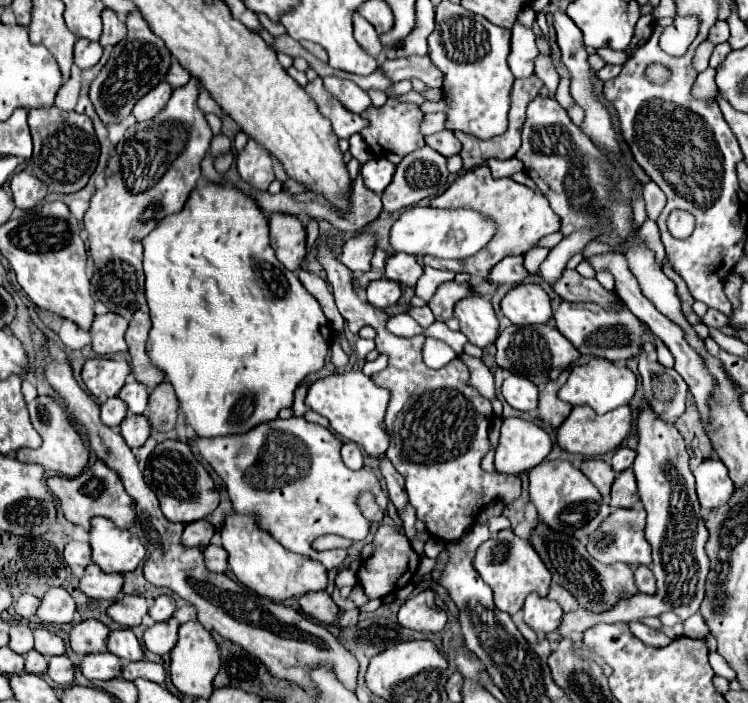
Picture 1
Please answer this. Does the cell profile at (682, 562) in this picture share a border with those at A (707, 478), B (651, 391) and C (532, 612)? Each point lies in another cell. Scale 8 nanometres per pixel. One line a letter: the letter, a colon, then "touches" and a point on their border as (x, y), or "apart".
A: touches (696, 492)
B: touches (655, 413)
C: touches (561, 621)

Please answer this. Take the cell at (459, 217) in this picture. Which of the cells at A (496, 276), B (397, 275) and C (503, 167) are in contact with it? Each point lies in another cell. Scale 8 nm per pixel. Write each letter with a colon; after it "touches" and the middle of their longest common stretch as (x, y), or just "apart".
A: apart
B: touches (405, 252)
C: apart

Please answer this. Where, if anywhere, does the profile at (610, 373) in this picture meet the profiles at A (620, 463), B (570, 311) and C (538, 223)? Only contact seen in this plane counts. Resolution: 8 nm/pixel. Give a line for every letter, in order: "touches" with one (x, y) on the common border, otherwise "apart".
A: apart
B: touches (606, 359)
C: apart

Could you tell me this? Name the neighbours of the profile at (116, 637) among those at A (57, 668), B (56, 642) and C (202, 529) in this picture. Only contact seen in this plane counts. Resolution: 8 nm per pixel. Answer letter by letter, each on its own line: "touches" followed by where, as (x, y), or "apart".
A: apart
B: apart
C: apart

